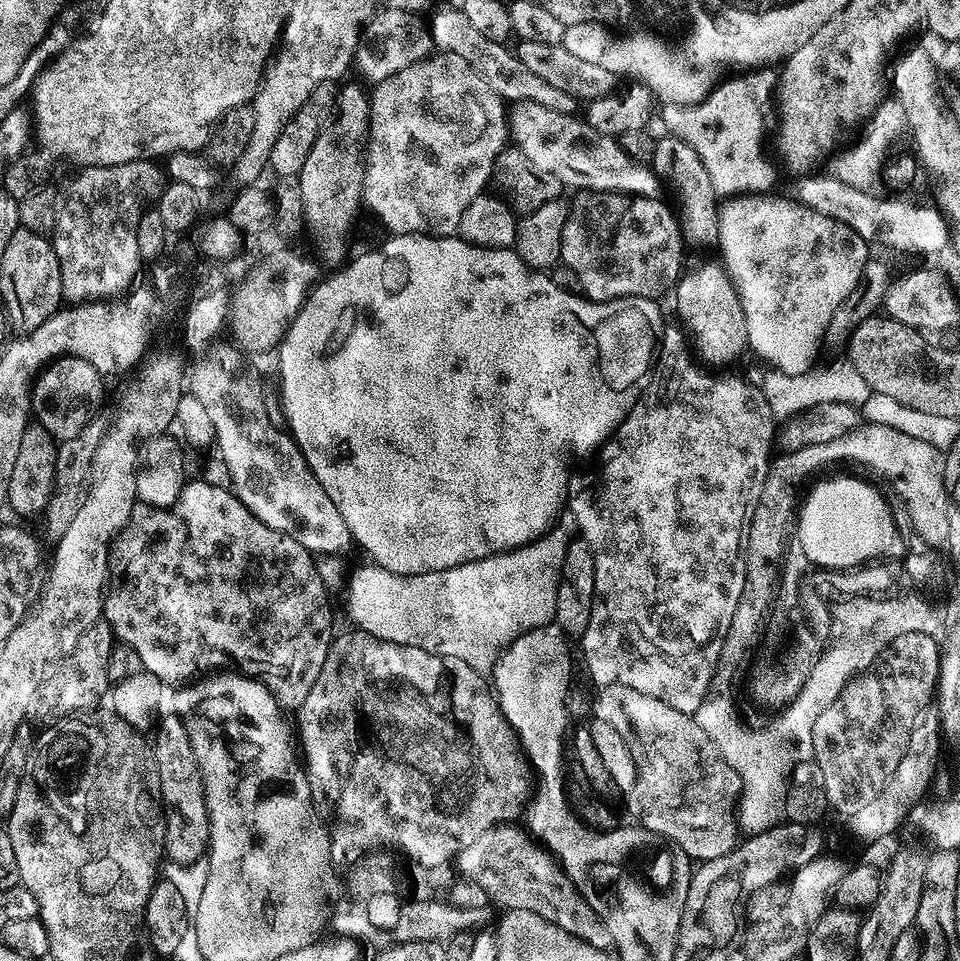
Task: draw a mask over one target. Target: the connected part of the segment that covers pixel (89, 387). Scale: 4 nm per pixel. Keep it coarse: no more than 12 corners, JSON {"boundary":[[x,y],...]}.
{"boundary":[[62,356],[37,375],[30,412],[56,442],[93,423],[100,372]]}

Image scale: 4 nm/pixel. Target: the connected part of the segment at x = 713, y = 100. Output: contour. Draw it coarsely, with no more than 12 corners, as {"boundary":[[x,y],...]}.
{"boundary":[[727,80],[665,107],[717,197],[767,193],[756,92]]}

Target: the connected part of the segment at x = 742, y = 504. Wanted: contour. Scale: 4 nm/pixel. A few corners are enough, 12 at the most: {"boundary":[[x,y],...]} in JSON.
{"boundary":[[666,333],[567,511],[600,688],[695,714],[765,413]]}

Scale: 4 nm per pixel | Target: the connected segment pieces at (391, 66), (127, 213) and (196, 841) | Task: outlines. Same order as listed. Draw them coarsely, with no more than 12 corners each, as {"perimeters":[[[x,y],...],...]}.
{"perimeters":[[[373,11],[354,57],[375,86],[433,55],[411,11]],[[151,160],[55,189],[50,245],[69,305],[133,287]],[[159,717],[163,855],[205,858],[208,811],[184,721]]]}

